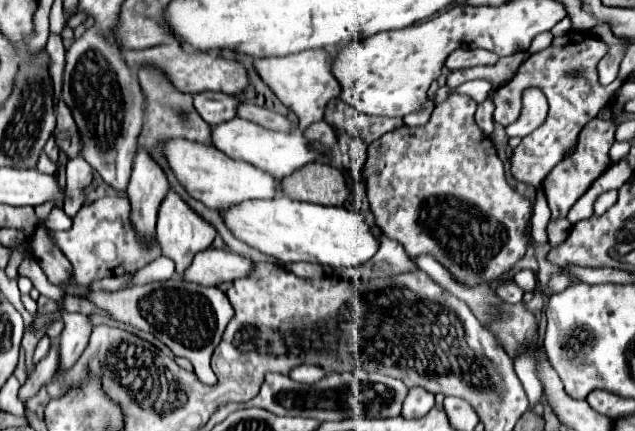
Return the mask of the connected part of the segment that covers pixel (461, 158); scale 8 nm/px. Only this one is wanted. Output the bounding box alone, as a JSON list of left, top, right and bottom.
[363,94,533,288]

